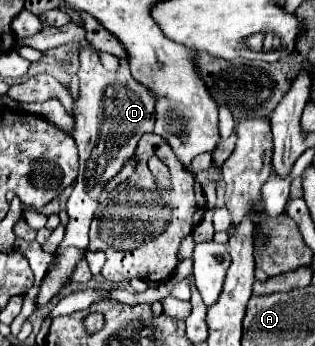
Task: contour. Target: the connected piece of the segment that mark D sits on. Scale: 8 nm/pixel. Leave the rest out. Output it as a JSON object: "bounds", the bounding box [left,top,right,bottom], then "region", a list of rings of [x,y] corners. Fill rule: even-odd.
{"bounds":[35,50,155,310],"region":[[[81,50],[81,66],[79,66],[81,92],[75,100],[75,130],[71,136],[79,148],[79,176],[75,180],[73,192],[67,200],[69,222],[65,228],[65,238],[53,254],[53,262],[49,264],[47,274],[39,284],[39,294],[35,298],[37,310],[51,304],[51,300],[65,288],[71,280],[77,262],[85,256],[89,244],[89,226],[93,222],[93,214],[99,206],[99,196],[105,192],[105,184],[121,172],[129,158],[133,158],[137,142],[143,134],[153,132],[155,126],[155,96],[139,84],[131,72],[127,60],[121,60],[119,72],[105,72],[101,68],[99,56],[93,50]]]}

